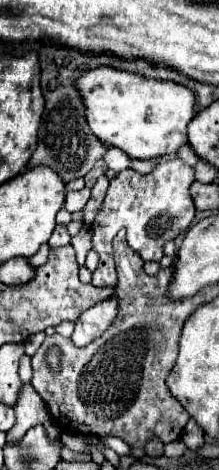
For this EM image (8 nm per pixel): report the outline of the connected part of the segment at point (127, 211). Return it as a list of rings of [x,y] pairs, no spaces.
[[[179,158],[163,160],[151,174],[139,174],[135,170],[123,170],[115,180],[111,180],[103,208],[95,216],[91,226],[93,248],[99,252],[99,266],[93,272],[95,286],[115,284],[115,260],[113,260],[113,238],[121,228],[127,230],[127,244],[143,260],[159,262],[163,258],[163,244],[167,240],[183,234],[193,218],[195,204],[189,196],[189,186],[193,184],[193,168]]]

